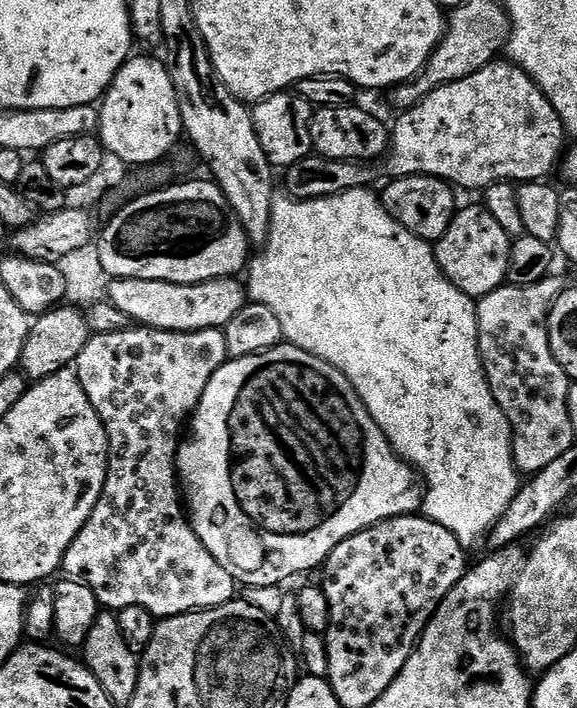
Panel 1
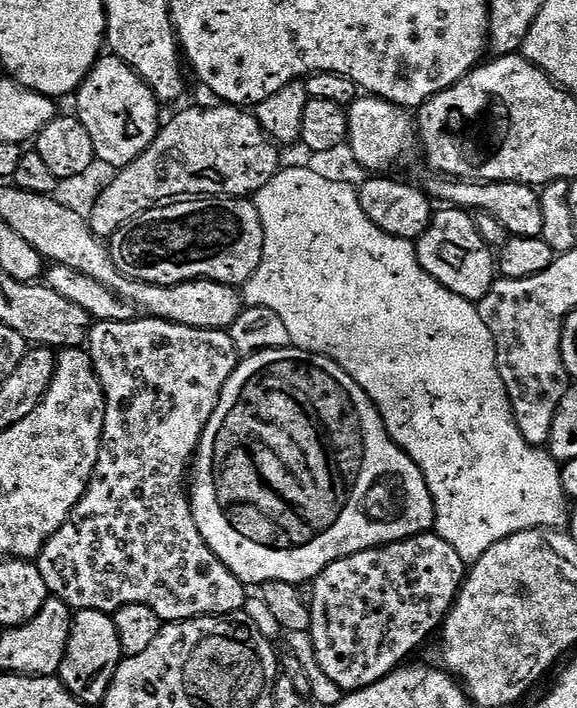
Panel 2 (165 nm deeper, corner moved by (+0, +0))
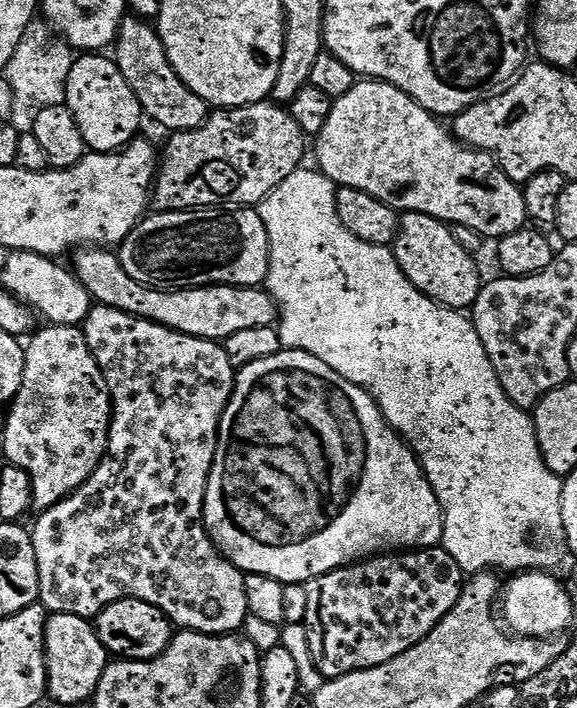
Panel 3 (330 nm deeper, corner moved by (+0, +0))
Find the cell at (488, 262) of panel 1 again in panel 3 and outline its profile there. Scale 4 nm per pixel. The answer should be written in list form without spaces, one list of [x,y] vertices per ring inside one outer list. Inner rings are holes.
[[[421,212],[403,213],[400,228],[396,231],[394,251],[402,274],[434,302],[457,310],[471,309],[476,303],[482,287],[480,272],[476,269],[477,257],[462,250],[451,227],[438,218],[430,218]]]

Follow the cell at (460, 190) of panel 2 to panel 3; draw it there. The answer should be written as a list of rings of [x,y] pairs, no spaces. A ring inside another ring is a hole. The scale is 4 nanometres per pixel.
[[[364,78],[356,83],[354,90],[350,90],[350,94],[342,94],[342,98],[332,101],[330,118],[326,118],[326,124],[322,126],[322,130],[314,138],[314,144],[316,144],[316,161],[314,161],[314,164],[319,171],[329,176],[339,187],[362,190],[366,194],[386,202],[391,208],[396,209],[397,213],[421,212],[430,218],[438,218],[443,224],[449,226],[453,224],[470,226],[470,230],[474,230],[479,236],[485,237],[492,242],[499,241],[501,236],[509,236],[518,231],[519,228],[525,227],[529,223],[529,218],[526,214],[523,187],[502,171],[500,163],[489,152],[477,152],[474,148],[462,146],[460,141],[452,135],[451,131],[445,125],[443,128],[440,124],[443,123],[437,117],[426,111],[418,102],[411,100],[402,90],[398,90],[392,84],[384,83],[383,80]]]

